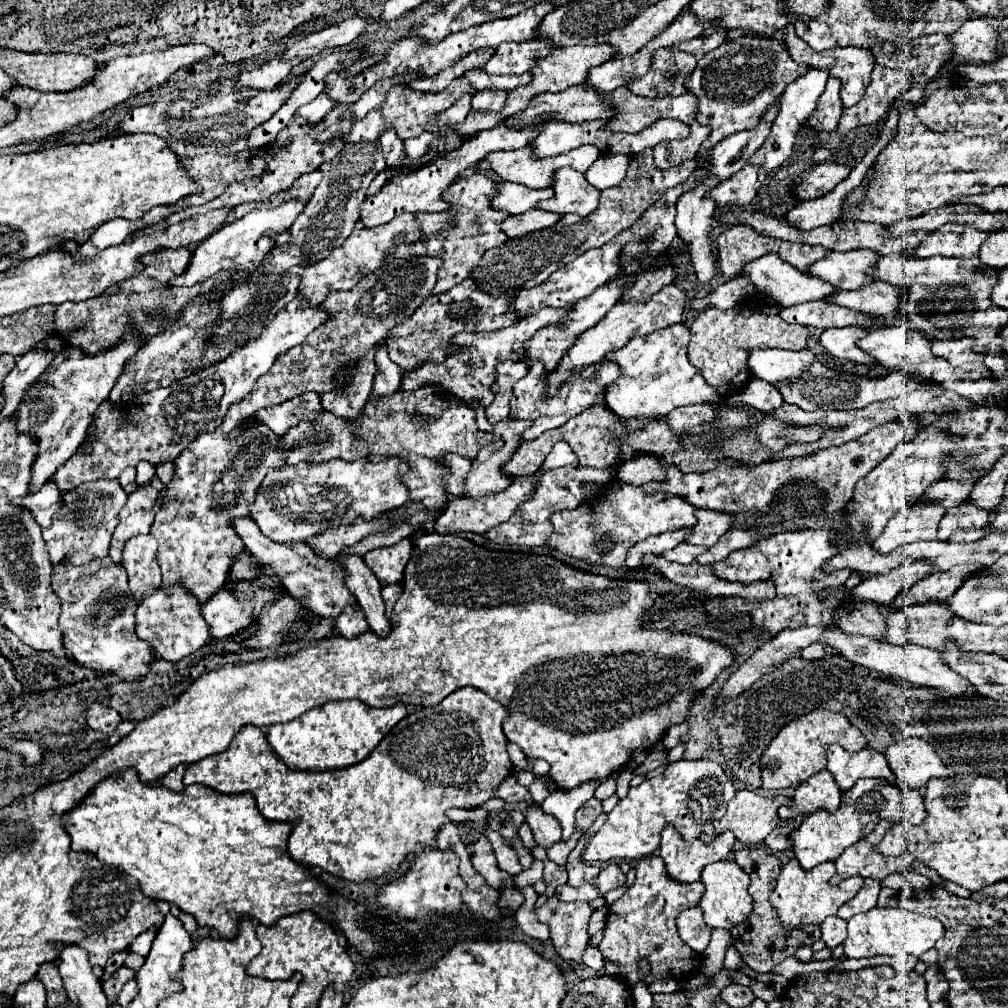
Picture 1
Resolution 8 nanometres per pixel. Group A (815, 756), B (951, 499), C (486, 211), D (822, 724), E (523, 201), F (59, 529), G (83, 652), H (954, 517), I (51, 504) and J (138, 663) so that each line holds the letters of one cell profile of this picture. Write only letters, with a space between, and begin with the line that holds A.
A D
B
C
E
F
G J
H
I

